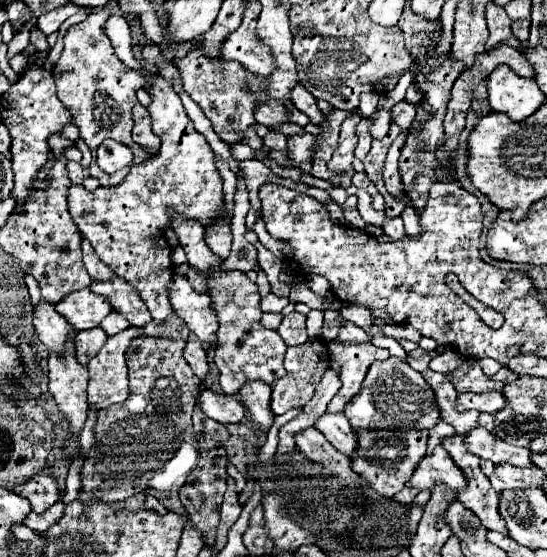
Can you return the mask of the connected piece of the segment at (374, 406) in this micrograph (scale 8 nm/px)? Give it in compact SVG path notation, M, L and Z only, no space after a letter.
M390 356L384 362L374 362L368 368L360 392L346 404L344 414L356 430L390 428L392 424L408 424L408 428L414 430L428 430L440 418L434 392L428 382L422 378L420 372L412 370L404 360L396 356Z

